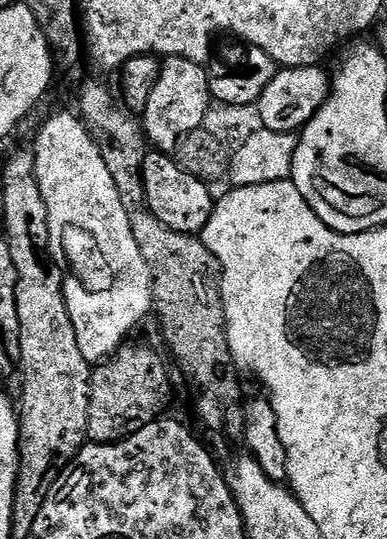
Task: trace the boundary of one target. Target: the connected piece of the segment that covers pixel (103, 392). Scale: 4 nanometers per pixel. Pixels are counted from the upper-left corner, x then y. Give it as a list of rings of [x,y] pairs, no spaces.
[[[127,342],[91,371],[86,427],[89,439],[96,444],[115,444],[159,419],[169,404],[170,372],[161,354],[154,348]]]

